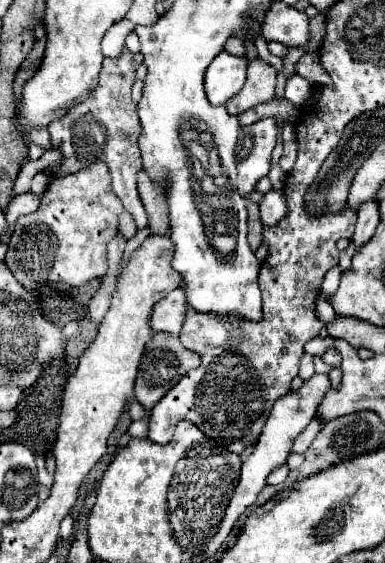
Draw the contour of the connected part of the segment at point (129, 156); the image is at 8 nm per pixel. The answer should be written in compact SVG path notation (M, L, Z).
M123 51L117 59L105 59L103 69L99 75L99 85L91 95L67 111L63 119L51 121L47 125L51 135L53 149L61 151L61 163L51 165L45 175L49 181L61 179L69 173L75 173L83 169L91 161L105 161L113 175L113 191L123 201L123 207L135 217L135 223L139 229L147 225L147 213L141 203L141 197L137 193L137 171L143 169L141 163L141 151L137 145L137 139L141 135L141 123L137 115L137 105L131 99L131 87L135 83L135 69L143 63L143 57L131 51Z

